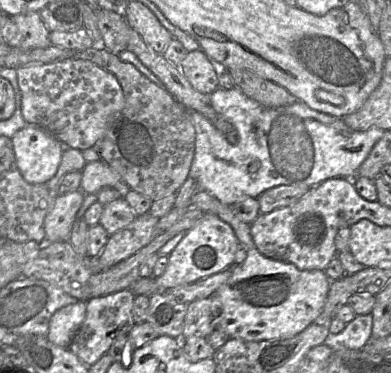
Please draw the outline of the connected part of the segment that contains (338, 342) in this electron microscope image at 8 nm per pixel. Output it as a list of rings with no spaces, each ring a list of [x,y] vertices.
[[[372,313],[357,315],[338,334],[329,333],[324,345],[332,350],[350,349],[362,350],[372,337],[373,317]]]

